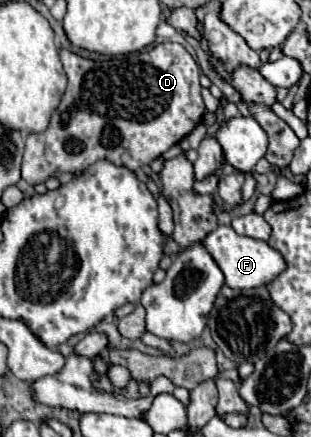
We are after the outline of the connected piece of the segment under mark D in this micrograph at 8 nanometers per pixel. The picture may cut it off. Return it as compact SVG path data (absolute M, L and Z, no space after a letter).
M160 43L152 51L104 57L102 61L80 57L68 49L60 51L60 59L68 77L68 87L62 95L60 105L50 115L50 123L42 133L30 133L26 137L26 153L22 161L22 179L30 185L44 183L58 169L68 173L80 173L98 159L108 159L116 165L124 165L138 171L142 165L152 163L172 145L180 143L198 123L204 109L200 69L190 53L178 43Z

